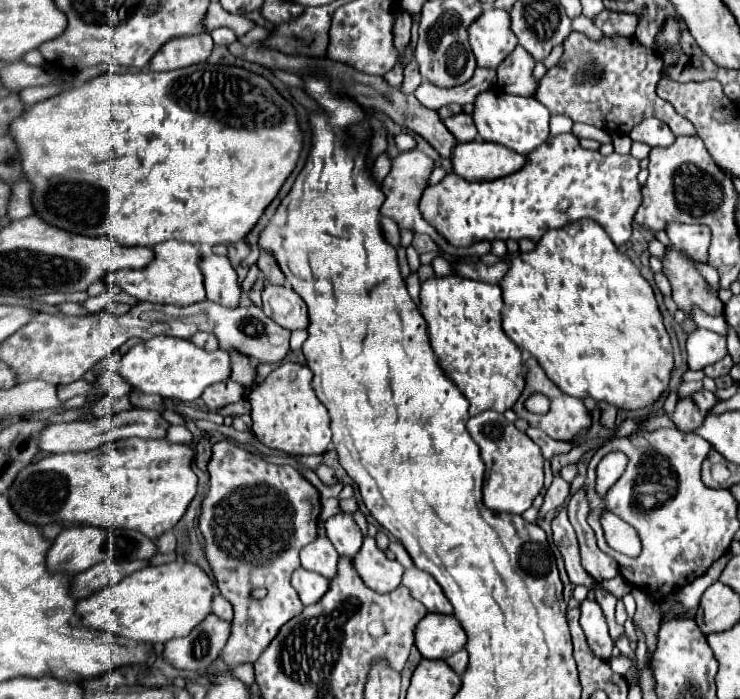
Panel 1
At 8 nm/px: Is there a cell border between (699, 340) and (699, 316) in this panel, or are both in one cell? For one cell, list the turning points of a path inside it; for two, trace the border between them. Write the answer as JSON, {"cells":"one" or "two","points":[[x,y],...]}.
{"cells":"two","points":[[697,328],[709,329],[710,331],[714,331],[714,333],[719,333],[720,335],[723,335],[726,338]]}

